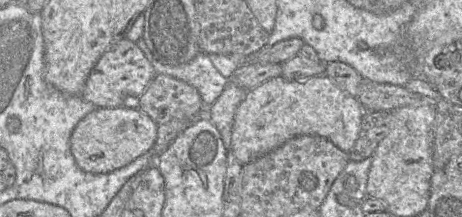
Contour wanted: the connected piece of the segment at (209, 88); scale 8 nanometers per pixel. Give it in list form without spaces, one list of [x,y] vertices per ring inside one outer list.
[[[142,37],[138,40],[146,52],[143,54],[152,64],[156,74],[168,75],[193,86],[200,95],[203,107],[210,107],[222,94],[228,79],[214,67],[208,54],[200,52],[191,61],[182,65],[166,65],[153,57]]]

